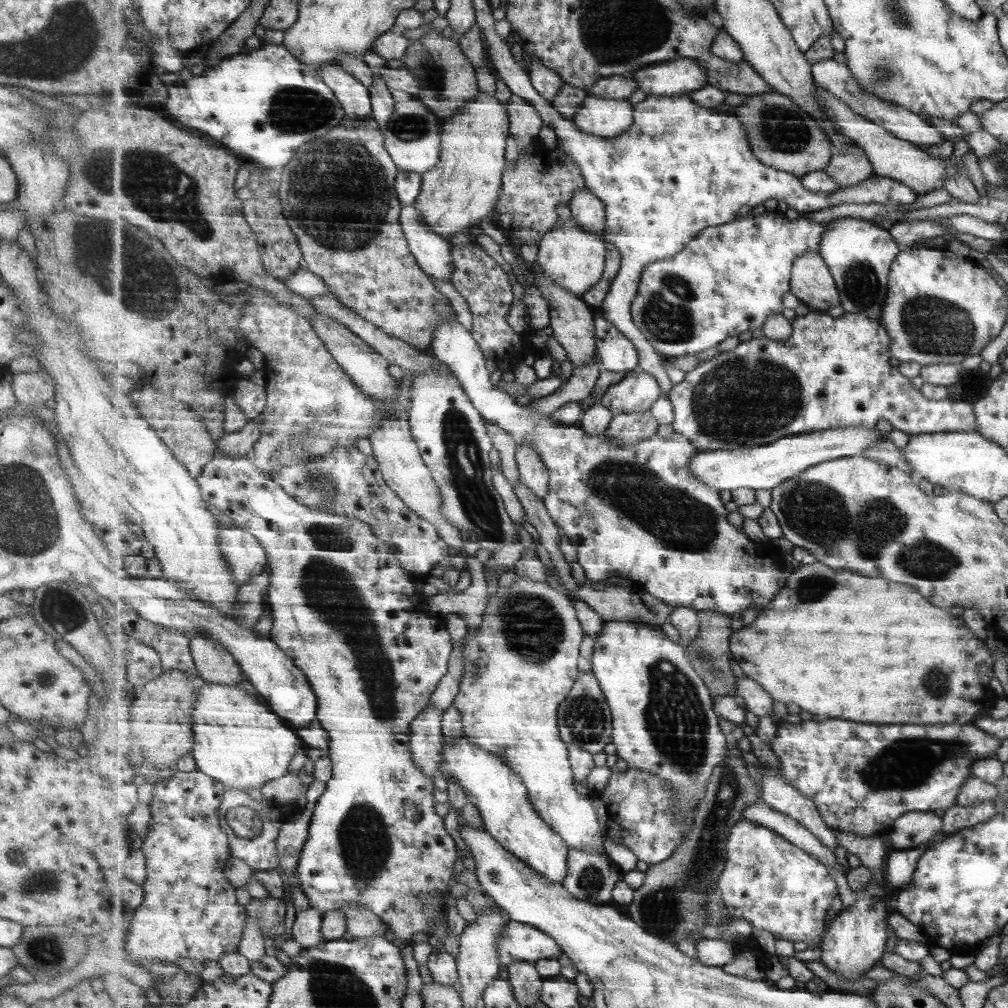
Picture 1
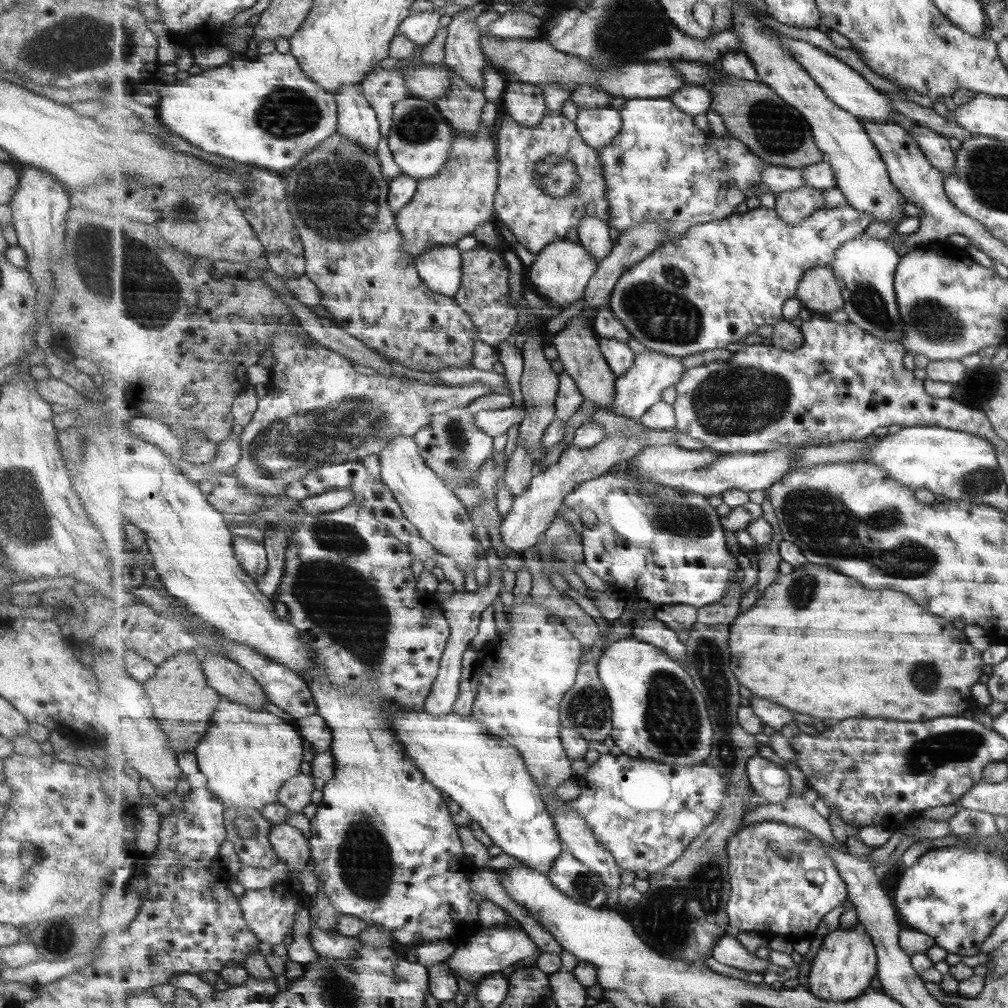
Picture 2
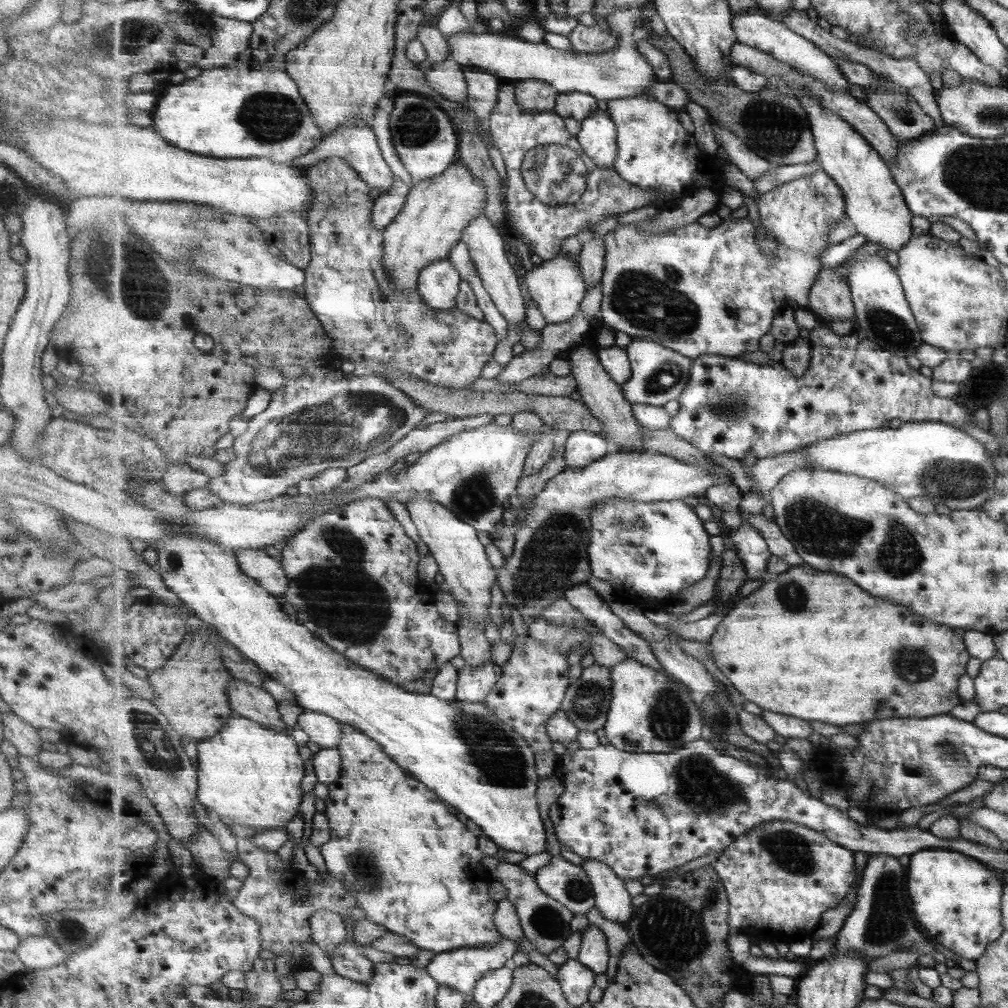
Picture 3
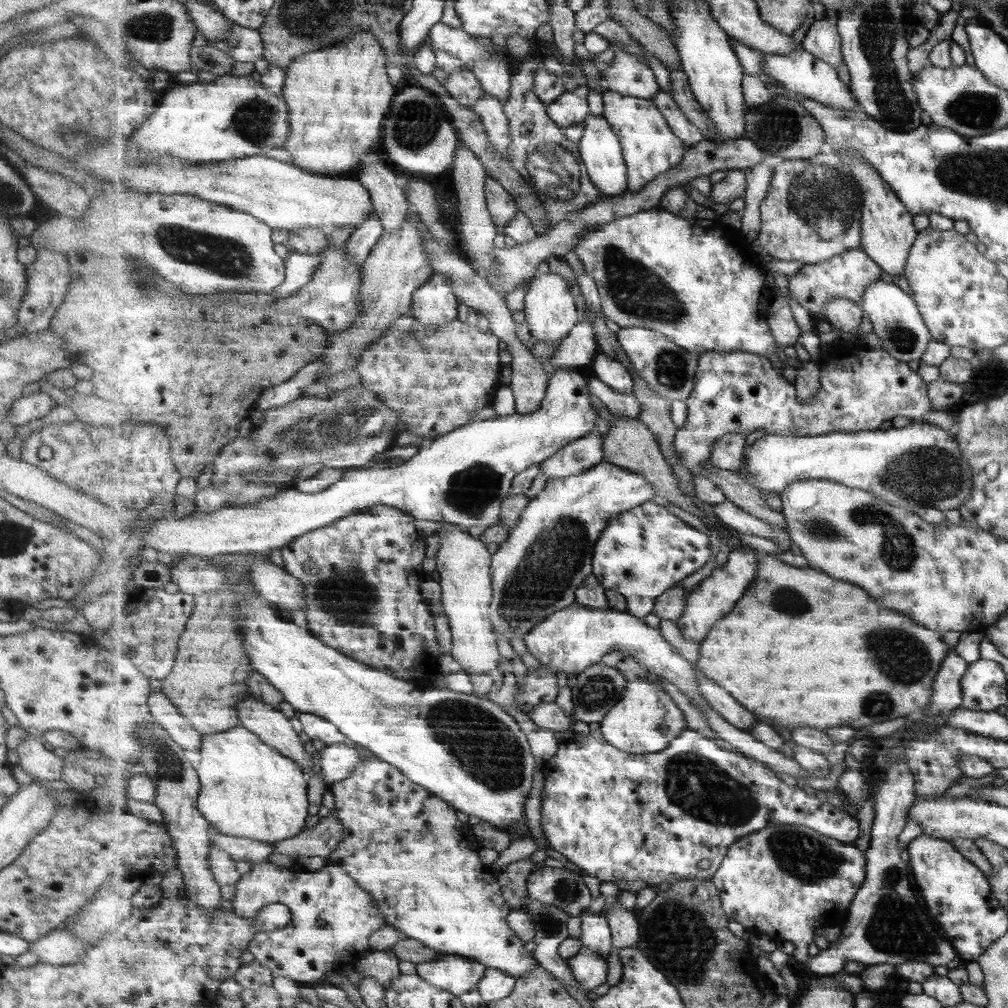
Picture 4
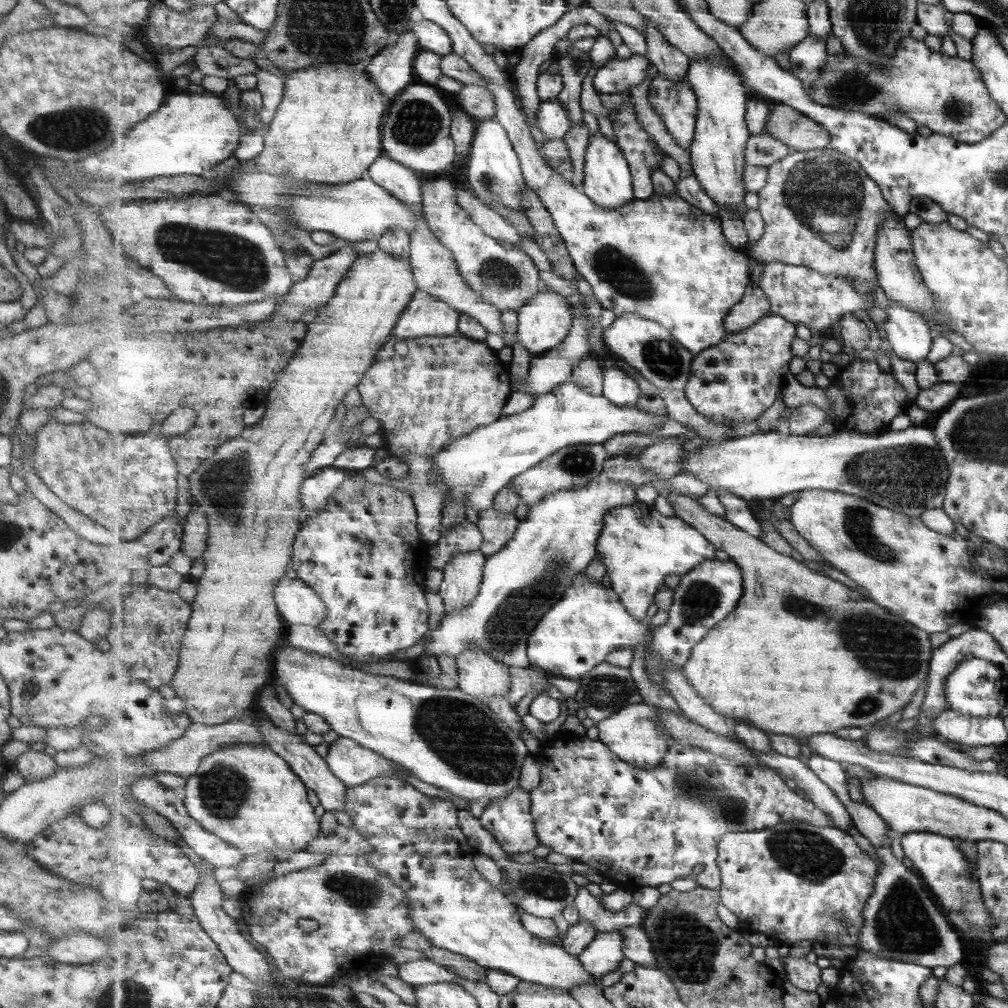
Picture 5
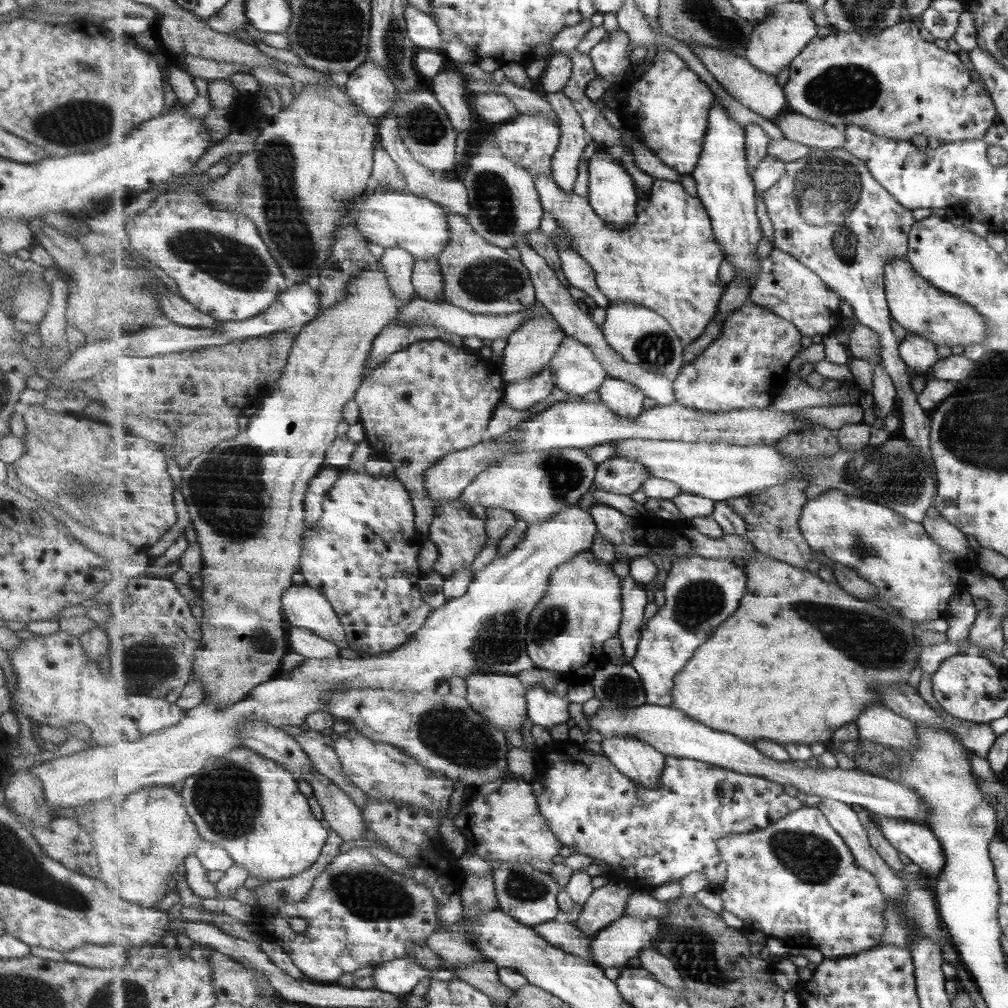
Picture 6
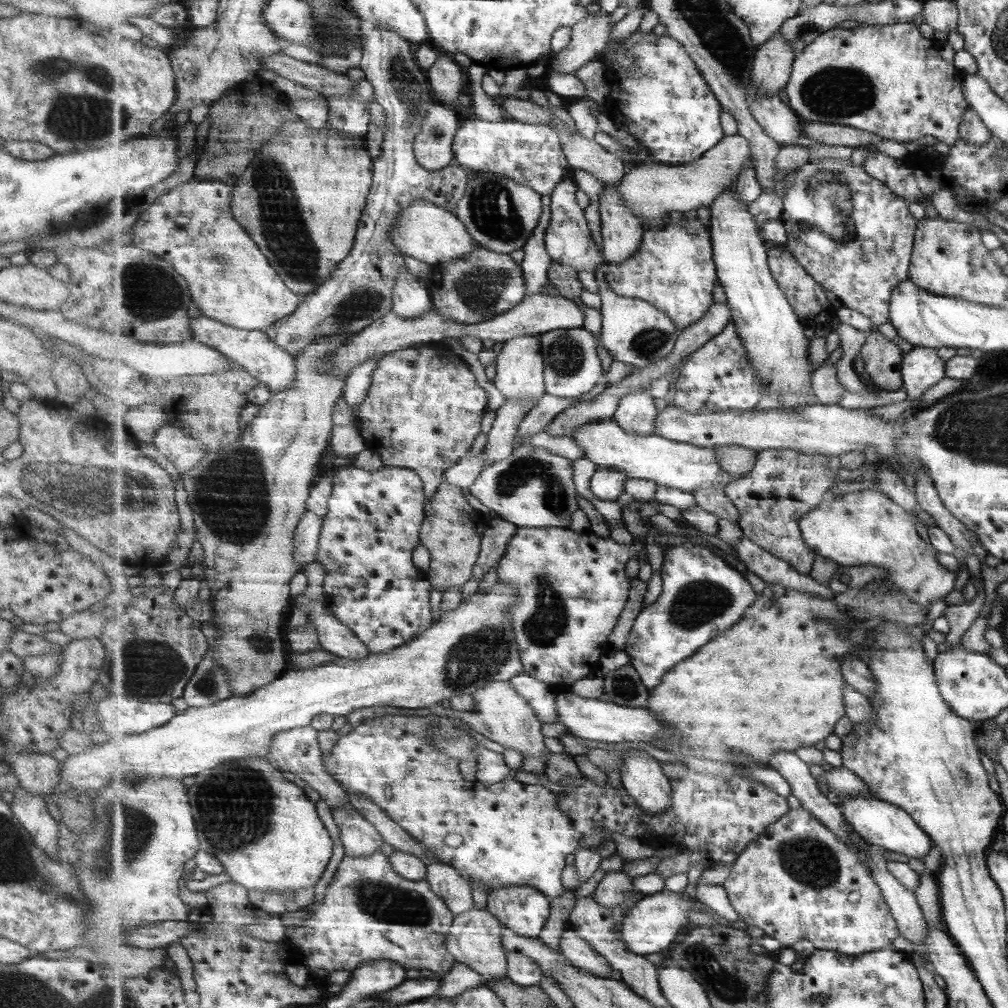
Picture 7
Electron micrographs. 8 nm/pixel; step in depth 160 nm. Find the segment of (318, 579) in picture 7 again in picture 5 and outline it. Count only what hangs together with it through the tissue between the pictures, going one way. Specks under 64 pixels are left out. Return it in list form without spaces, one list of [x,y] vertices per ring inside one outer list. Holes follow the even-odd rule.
[[[282,578],[276,586],[280,614],[292,626],[319,627],[328,617],[328,606],[313,587],[299,578]]]

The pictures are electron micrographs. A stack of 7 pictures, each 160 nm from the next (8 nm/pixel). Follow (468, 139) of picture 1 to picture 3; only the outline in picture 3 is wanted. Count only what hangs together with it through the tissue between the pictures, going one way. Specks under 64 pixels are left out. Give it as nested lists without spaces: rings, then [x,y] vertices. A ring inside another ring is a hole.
[[[460,157],[444,174],[433,177],[431,180],[421,180],[421,182],[415,184],[411,188],[411,194],[405,202],[403,211],[384,232],[383,262],[386,273],[390,276],[392,286],[396,290],[418,290],[420,272],[426,266],[448,258],[453,246],[462,240],[469,222],[475,219],[477,215],[485,214],[485,208],[487,208],[487,193],[483,189],[483,183],[471,174],[471,171],[468,167],[465,167],[465,163]]]

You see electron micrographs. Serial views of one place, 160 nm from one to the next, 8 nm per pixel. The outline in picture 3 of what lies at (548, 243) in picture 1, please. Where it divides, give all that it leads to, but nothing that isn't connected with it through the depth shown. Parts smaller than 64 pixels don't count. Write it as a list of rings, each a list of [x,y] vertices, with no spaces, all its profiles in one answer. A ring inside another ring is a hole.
[[[565,252],[560,253],[553,260],[535,266],[529,272],[527,271],[525,282],[532,300],[537,303],[539,311],[545,316],[547,325],[563,324],[574,319],[581,311],[581,303],[585,301],[585,296],[588,293],[587,283],[580,269],[579,258],[571,255],[571,259],[569,259]]]

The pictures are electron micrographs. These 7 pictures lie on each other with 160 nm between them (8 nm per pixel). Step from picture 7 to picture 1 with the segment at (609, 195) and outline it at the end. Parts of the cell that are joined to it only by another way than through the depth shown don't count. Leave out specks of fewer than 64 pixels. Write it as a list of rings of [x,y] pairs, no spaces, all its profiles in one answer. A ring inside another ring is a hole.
[[[589,94],[577,111],[574,123],[585,134],[611,139],[631,128],[636,110],[627,99],[609,100]]]

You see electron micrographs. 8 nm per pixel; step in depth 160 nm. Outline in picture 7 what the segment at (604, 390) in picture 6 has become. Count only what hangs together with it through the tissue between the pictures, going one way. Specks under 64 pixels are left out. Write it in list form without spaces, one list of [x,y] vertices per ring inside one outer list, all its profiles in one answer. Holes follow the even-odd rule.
[[[646,389],[643,392],[634,390],[624,396],[614,417],[628,433],[651,436],[656,434],[656,420],[659,415],[655,398]]]

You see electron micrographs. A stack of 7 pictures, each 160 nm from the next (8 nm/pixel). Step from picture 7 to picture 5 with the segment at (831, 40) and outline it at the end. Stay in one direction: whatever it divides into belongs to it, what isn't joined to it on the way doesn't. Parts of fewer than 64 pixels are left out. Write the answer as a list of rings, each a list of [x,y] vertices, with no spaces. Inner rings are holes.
[[[906,36],[898,44],[890,65],[885,68],[854,57],[845,48],[842,54],[829,55],[820,77],[812,82],[808,93],[817,104],[847,112],[862,112],[879,119],[885,120],[890,112],[900,112],[912,118],[917,126],[927,126],[933,134],[941,134],[969,144],[984,140],[1007,121],[995,99],[986,90],[980,71],[974,63],[957,56],[949,57],[941,52],[933,52],[923,41],[911,36]]]

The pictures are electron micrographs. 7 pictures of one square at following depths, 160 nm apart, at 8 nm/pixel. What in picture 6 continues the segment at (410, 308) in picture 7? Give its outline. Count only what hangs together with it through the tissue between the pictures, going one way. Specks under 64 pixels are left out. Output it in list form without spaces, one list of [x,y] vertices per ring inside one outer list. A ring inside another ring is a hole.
[[[401,247],[387,248],[380,259],[381,269],[385,271],[389,286],[401,307],[418,297],[413,284],[416,261],[408,250]]]

